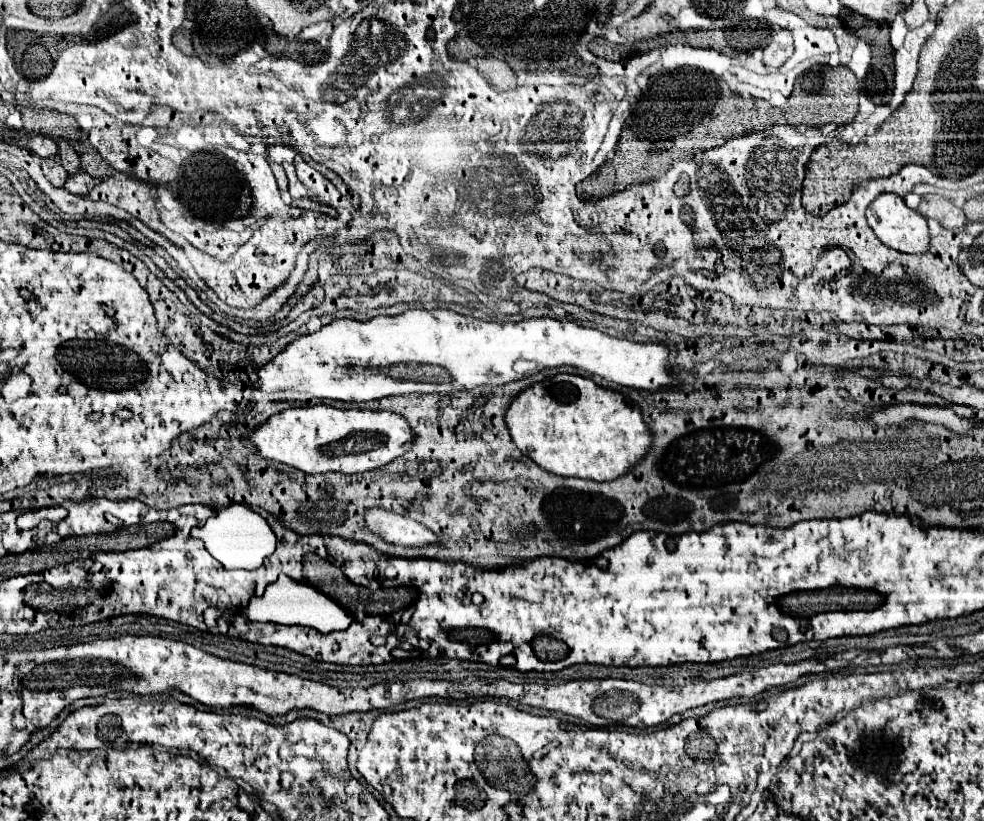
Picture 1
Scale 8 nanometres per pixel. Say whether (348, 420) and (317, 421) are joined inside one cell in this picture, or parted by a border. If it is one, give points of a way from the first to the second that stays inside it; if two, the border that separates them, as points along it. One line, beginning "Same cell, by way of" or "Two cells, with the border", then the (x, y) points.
Same cell, by way of (334, 427)

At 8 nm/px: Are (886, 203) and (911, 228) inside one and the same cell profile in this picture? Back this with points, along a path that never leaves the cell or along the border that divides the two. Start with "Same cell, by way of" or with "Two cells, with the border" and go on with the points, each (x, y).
Same cell, by way of (898, 218)

